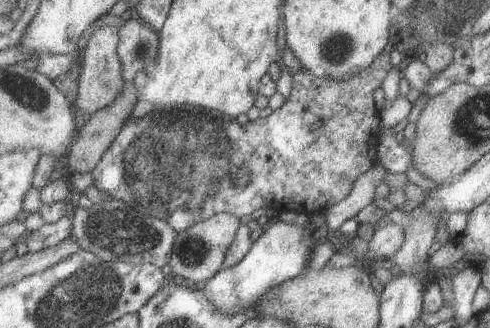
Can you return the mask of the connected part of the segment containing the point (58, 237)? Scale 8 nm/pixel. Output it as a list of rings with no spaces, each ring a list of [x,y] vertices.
[[[70,214],[64,216],[60,221],[45,223],[38,231],[30,233],[25,242],[28,245],[28,251],[36,253],[57,246],[72,235],[73,220]]]

